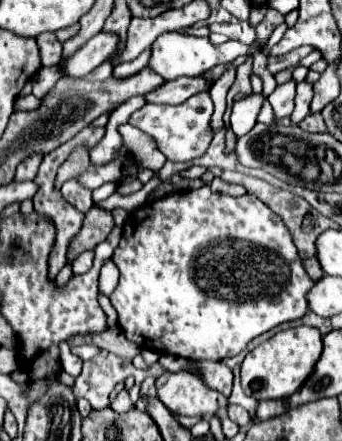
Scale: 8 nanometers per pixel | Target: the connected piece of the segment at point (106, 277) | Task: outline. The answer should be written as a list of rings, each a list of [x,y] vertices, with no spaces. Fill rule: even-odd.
[[[108,259],[100,271],[100,293],[110,295],[118,283],[118,267]]]

